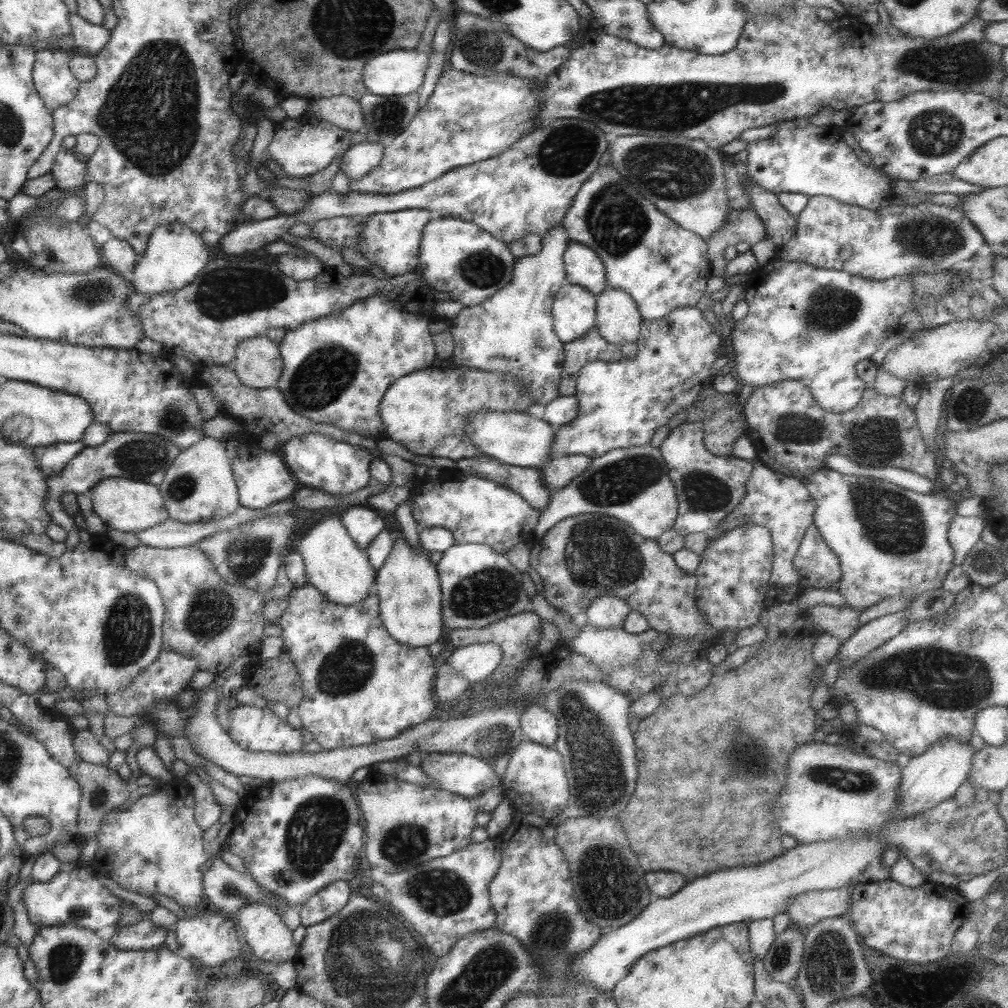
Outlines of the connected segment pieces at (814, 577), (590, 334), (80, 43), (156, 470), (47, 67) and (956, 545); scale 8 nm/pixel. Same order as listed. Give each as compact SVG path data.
M813 526L805 530L792 558L798 572L800 590L807 588L835 589L840 579L840 566L833 551L821 540Z
M592 327L584 336L563 346L563 368L558 382L559 396L575 394L575 379L579 369L592 360L617 361L623 354L617 345L609 344Z
M77 13L68 14L68 25L77 54L95 56L110 37L110 30L83 20Z
M116 432L105 439L105 442L94 447L83 447L57 474L45 478L47 492L44 509L51 522L61 526L65 532L77 528L72 516L65 514L60 508L60 496L65 492L73 494L87 493L95 484L107 478L121 478L138 481L143 484L159 485L162 482L166 468L180 453L180 448L157 435L138 432Z
M62 49L35 51L32 85L48 111L67 104L79 88L80 82L69 68L71 54Z
M957 514L951 517L947 529L947 540L953 551L953 565L960 565L963 557L971 550L971 547L979 540L986 521L977 516L959 516Z

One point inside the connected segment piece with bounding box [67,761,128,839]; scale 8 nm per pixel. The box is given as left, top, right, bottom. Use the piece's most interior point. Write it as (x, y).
(101, 790)

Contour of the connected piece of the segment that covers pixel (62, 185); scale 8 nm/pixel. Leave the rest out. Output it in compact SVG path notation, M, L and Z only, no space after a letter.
M60 148L54 156L48 172L55 188L64 192L80 191L86 184L86 163L72 150Z

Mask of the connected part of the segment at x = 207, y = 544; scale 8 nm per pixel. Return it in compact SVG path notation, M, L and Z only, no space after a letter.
M289 512L284 514L285 516L271 514L247 520L246 524L204 536L203 540L195 545L213 563L214 571L223 582L248 588L266 598L261 611L265 624L275 623L287 604L288 596L277 600L270 596L271 587L274 586L275 577L282 564L283 548L287 546L287 540L295 530L295 516Z

